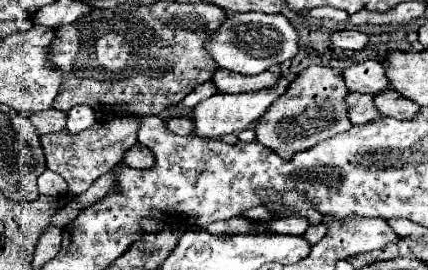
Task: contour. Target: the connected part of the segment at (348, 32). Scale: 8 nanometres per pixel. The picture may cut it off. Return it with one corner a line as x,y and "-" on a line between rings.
343,29
343,31
335,31
331,35
331,43
335,47
339,47
339,49
361,51
367,45
367,35
355,31
355,29

